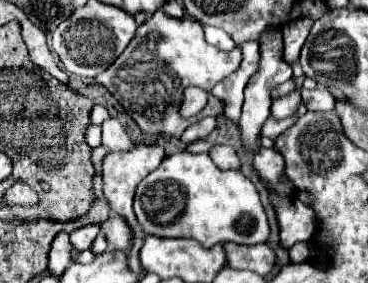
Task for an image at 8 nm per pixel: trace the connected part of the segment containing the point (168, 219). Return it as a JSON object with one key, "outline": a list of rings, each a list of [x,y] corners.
{"outline":[[[178,152],[166,156],[136,188],[134,212],[144,234],[192,238],[206,248],[220,242],[254,246],[264,244],[270,236],[268,218],[256,186],[242,172],[220,170],[208,154]]]}

